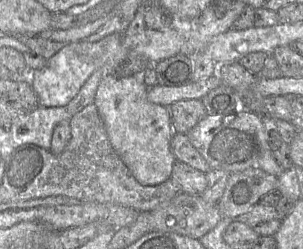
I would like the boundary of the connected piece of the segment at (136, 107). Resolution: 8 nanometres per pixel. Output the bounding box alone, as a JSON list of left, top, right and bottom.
[93,73,176,186]

